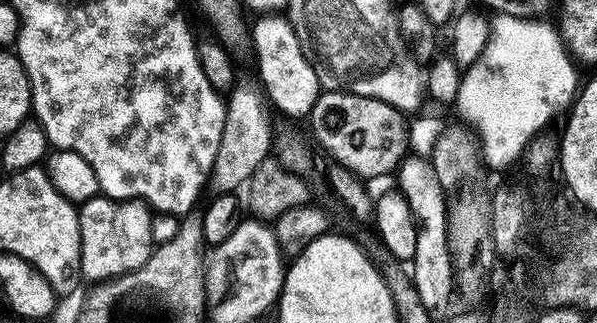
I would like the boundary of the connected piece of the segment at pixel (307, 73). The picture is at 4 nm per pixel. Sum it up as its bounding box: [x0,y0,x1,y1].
[252,16,320,119]

